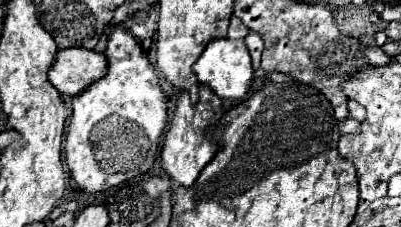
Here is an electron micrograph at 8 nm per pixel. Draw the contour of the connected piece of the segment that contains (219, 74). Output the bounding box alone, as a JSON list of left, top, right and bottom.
[194,38,254,100]

